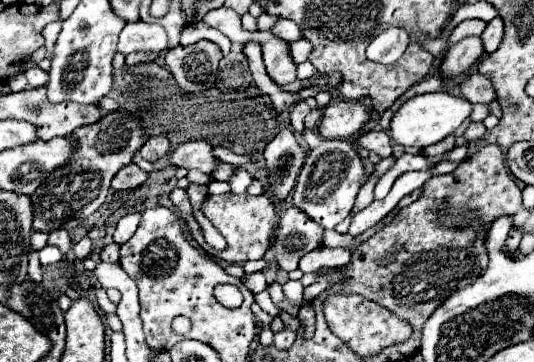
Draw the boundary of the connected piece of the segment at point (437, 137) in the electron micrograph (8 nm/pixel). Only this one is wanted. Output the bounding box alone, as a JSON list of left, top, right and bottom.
[389,93,471,147]

